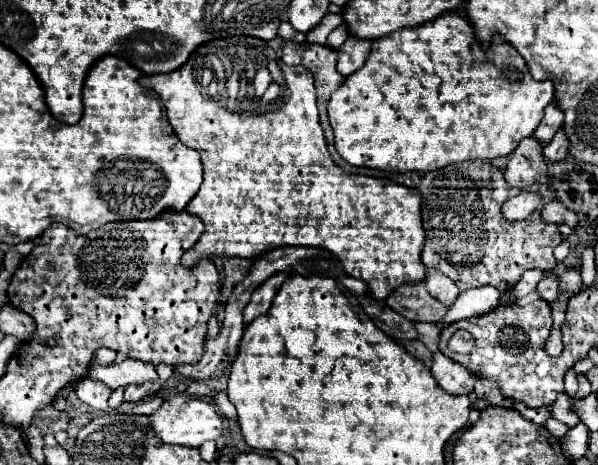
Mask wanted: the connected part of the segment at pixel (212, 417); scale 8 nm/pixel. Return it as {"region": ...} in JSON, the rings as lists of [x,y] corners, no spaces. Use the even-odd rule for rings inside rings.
{"region":[[[187,393],[171,395],[161,405],[161,409],[151,415],[151,425],[161,441],[189,447],[201,447],[205,441],[217,441],[225,433],[225,421],[217,413],[217,405],[213,401],[191,397]]]}

